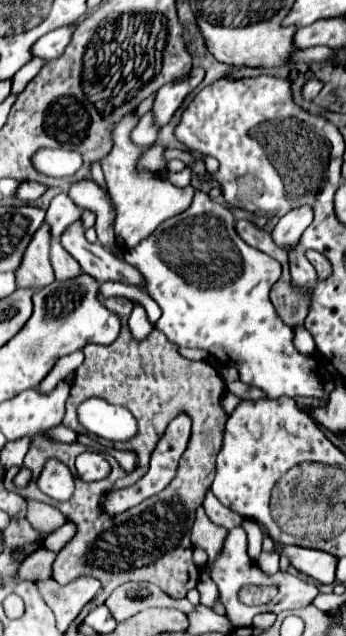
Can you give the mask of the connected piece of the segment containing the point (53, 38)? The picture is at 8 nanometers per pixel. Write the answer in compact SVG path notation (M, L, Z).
M60 27L60 29L50 31L48 35L40 37L32 45L32 57L40 57L42 61L52 61L60 57L66 45L70 43L70 37L72 37L72 27Z

